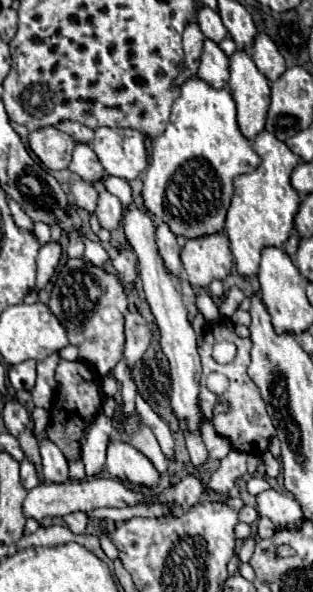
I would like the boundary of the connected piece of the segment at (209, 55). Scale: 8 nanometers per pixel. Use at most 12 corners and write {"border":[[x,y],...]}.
{"border":[[204,39],[198,77],[228,85],[228,57]]}

